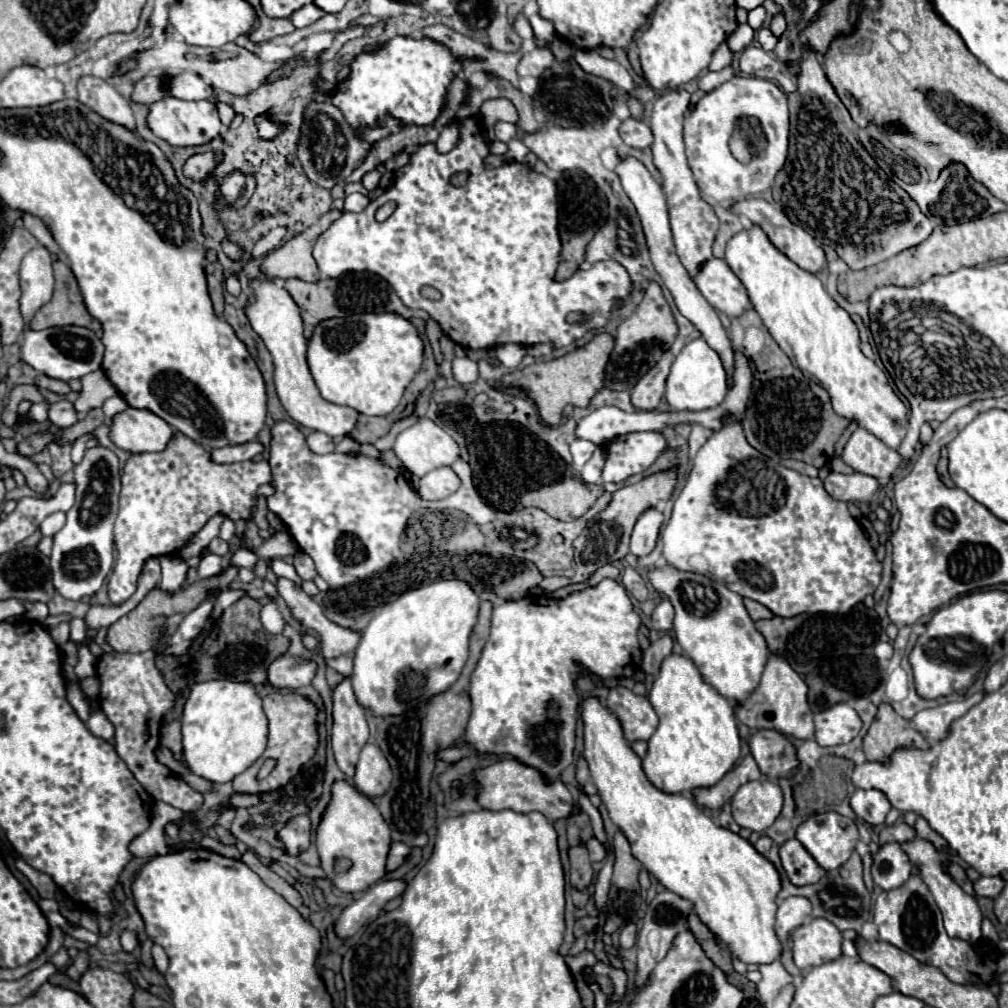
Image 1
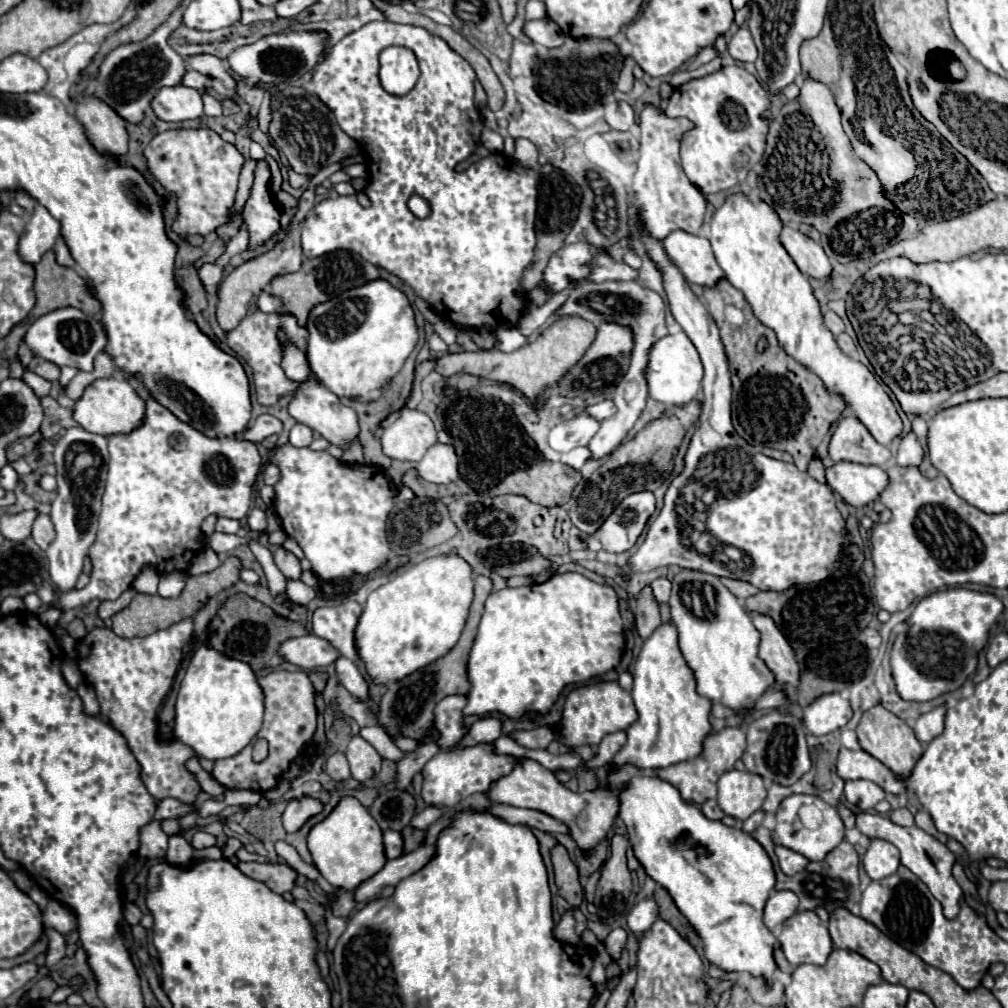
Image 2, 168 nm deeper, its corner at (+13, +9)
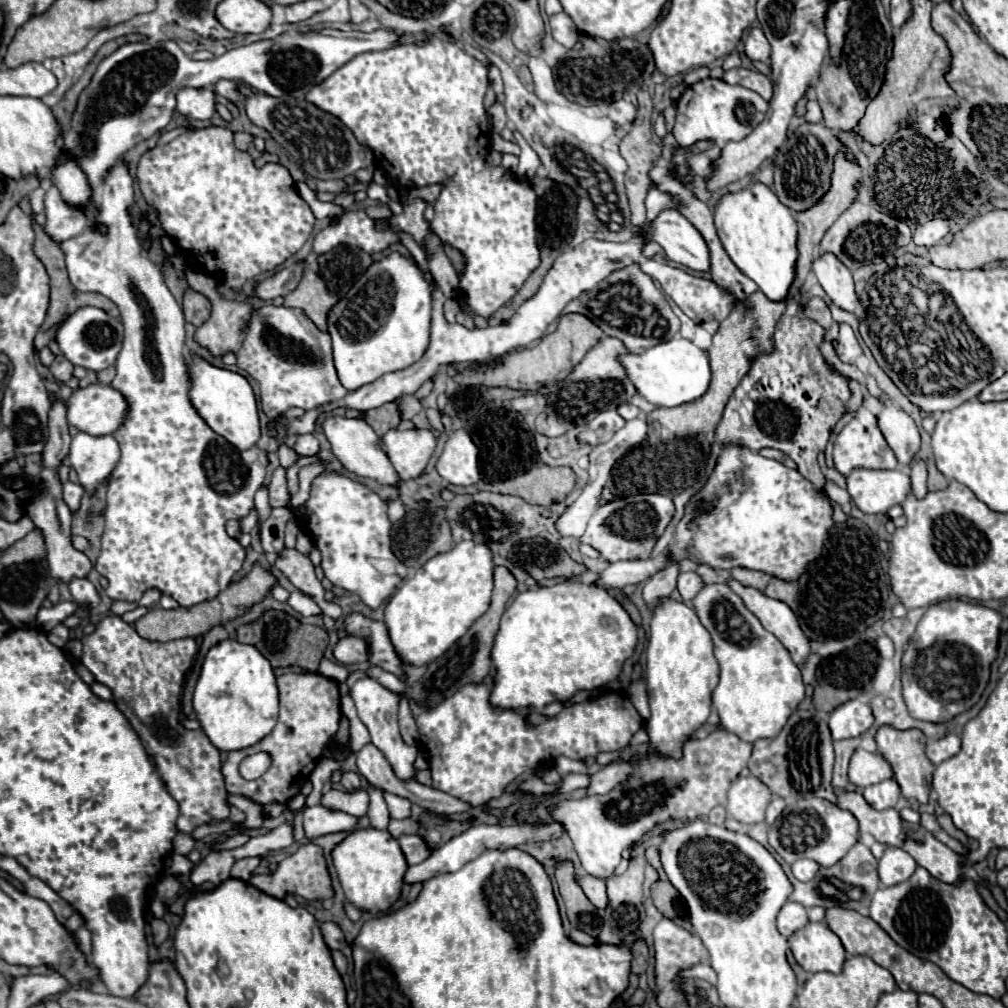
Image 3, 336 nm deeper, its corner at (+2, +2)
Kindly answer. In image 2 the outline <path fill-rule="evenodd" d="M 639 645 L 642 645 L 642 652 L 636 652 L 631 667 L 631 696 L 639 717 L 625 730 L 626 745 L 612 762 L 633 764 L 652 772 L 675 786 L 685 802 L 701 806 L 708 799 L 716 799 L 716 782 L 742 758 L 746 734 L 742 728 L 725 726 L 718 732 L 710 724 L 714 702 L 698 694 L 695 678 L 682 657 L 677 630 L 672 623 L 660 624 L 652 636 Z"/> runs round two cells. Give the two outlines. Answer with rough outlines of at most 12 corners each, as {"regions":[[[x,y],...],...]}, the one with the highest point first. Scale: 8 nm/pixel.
{"regions":[[[677,630],[639,645],[639,717],[612,762],[652,772],[702,754],[714,702],[698,694]],[[722,726],[697,758],[652,773],[685,802],[716,799],[716,782],[746,750],[742,728]]]}

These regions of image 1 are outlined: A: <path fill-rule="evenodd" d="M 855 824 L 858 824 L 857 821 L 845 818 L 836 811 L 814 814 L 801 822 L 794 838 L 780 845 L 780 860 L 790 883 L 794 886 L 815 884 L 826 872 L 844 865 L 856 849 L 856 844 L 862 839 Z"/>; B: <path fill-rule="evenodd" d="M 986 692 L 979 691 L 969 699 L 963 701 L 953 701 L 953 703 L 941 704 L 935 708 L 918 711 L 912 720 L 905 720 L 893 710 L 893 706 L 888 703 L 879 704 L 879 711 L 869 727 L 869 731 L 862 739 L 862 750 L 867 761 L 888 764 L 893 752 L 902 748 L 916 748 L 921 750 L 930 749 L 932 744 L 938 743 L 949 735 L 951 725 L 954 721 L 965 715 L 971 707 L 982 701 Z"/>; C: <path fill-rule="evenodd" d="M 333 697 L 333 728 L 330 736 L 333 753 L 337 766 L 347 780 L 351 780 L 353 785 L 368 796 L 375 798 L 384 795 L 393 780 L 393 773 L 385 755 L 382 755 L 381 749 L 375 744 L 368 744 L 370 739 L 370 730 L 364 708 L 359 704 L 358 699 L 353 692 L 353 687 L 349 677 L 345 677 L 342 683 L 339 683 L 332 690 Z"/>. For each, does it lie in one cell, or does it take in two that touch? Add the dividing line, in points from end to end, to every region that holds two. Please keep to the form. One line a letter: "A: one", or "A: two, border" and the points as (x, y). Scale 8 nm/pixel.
A: two, border (794, 837), (810, 855), (825, 872)
B: two, border (910, 720), (910, 723), (931, 744)
C: two, border (367, 744), (360, 751), (351, 779)

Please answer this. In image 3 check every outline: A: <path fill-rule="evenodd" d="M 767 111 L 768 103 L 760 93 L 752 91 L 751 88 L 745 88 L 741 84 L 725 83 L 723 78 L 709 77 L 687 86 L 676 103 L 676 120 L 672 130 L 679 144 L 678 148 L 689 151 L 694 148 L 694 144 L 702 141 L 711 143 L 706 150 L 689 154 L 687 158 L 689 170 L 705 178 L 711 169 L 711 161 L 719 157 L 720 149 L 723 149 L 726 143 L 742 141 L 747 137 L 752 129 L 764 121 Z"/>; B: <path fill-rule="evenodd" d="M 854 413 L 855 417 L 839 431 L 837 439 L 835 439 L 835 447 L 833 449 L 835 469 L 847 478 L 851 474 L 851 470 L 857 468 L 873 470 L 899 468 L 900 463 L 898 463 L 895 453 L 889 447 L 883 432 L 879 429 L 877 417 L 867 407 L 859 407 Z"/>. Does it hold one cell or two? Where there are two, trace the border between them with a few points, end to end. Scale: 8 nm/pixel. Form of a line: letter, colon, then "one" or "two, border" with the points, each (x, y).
A: one
B: one

